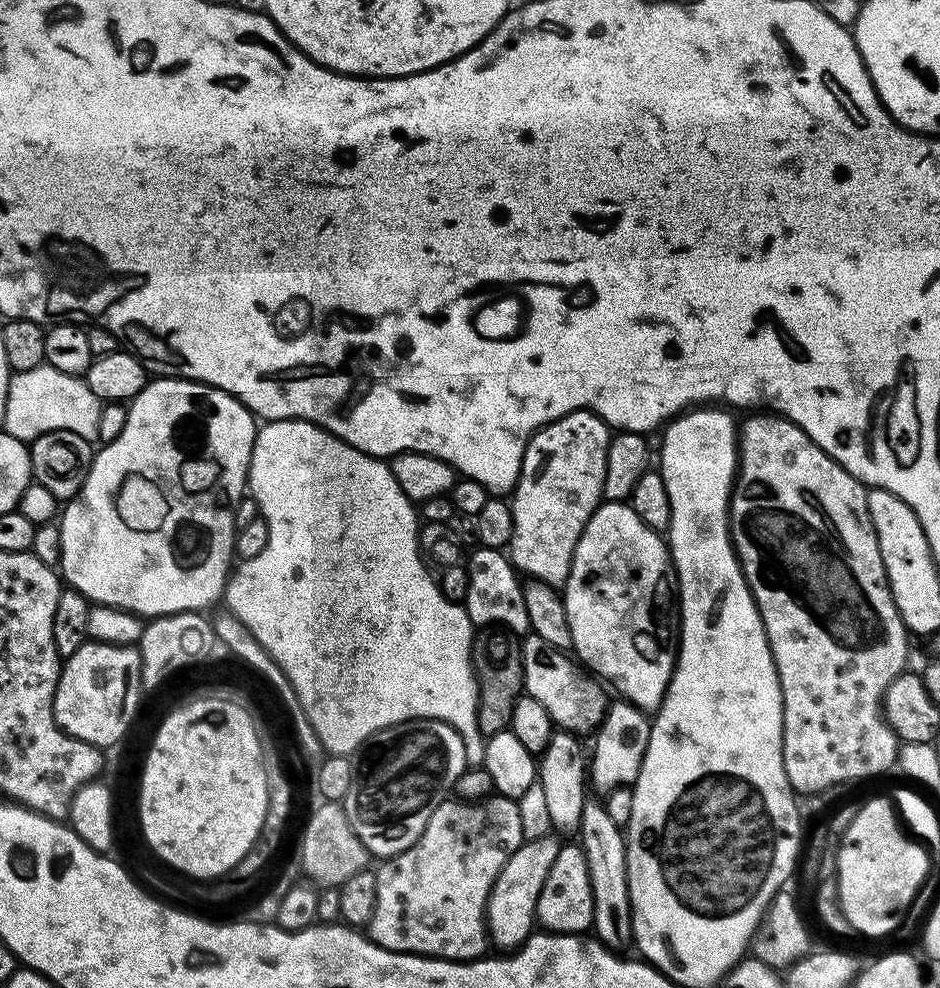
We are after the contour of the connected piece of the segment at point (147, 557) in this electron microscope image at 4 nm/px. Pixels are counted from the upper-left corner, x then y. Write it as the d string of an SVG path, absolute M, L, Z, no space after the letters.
M153 379L145 384L144 389L127 405L128 417L126 426L122 426L122 434L118 434L114 442L103 445L93 455L84 485L80 487L78 495L63 505L62 515L58 520L62 542L58 568L67 587L83 594L93 605L105 604L107 608L120 608L141 618L208 610L204 608L210 607L214 602L216 604L224 595L230 569L233 567L232 560L234 561L234 545L238 531L236 511L246 496L248 467L258 431L257 417L252 415L252 411L241 400L235 400L229 392L211 388L208 384L197 384L194 380L164 379L168 380Z

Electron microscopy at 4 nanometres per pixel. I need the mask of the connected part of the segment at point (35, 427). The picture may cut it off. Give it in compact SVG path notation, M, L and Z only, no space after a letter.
M46 363L38 368L17 372L9 379L6 410L2 413L3 431L14 438L31 442L54 430L70 430L82 438L95 441L98 437L100 401L79 376L62 374Z

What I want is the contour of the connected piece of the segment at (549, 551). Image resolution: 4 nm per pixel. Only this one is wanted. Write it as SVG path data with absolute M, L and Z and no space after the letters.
M587 410L566 414L552 424L544 425L530 437L522 458L520 477L516 479L516 487L510 496L514 514L510 563L517 573L524 575L525 572L525 577L540 580L557 590L563 589L568 581L578 538L588 519L602 503L609 439L608 425L595 412Z

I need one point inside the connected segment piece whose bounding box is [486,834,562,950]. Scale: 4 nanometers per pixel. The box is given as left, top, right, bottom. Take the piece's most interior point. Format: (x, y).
(511, 911)

